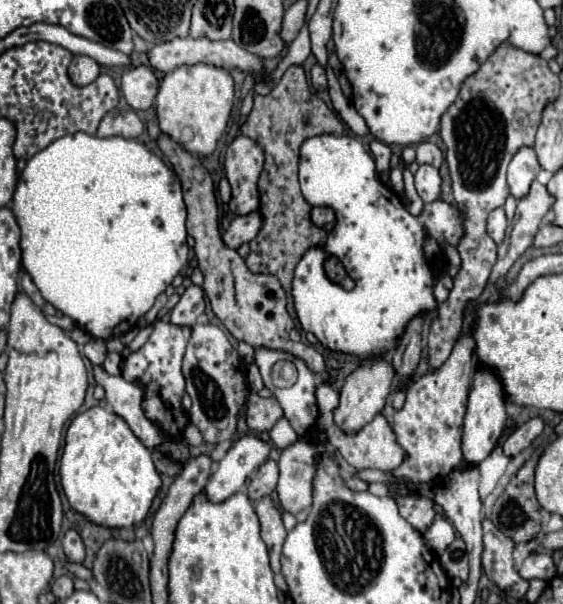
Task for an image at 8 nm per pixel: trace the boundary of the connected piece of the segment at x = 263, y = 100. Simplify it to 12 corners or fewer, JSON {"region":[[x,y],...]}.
{"region":[[292,65],[240,133],[262,145],[262,229],[252,273],[290,297],[294,267],[324,245],[298,185],[308,137],[342,121]]}

